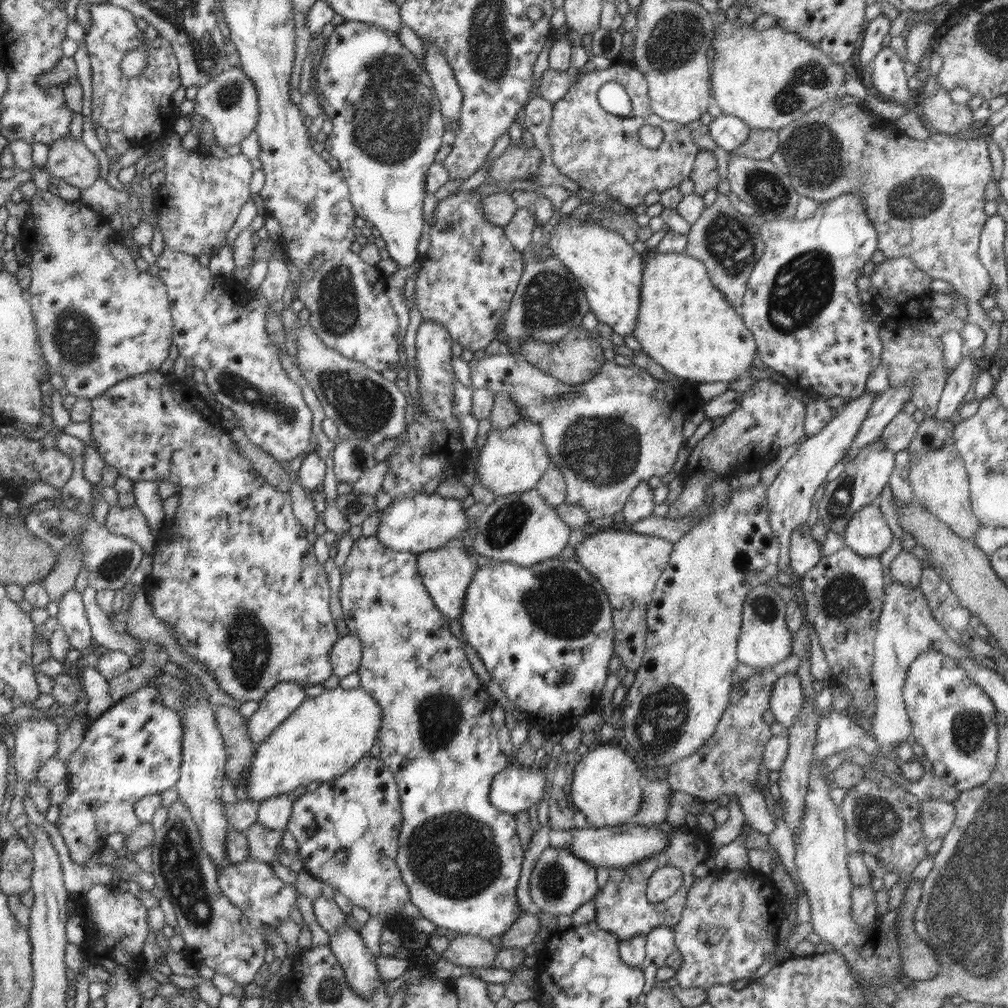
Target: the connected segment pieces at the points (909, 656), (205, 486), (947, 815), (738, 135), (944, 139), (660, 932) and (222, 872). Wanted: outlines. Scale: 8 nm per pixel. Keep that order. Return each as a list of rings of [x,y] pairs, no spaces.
[[[892,581],[884,590],[885,600],[878,620],[878,632],[873,642],[871,677],[876,691],[876,706],[870,718],[869,731],[877,742],[879,752],[895,752],[896,746],[906,741],[911,734],[910,719],[902,698],[902,688],[910,664],[919,654],[931,648],[958,660],[973,658],[938,625],[920,588],[906,587],[902,583]]]
[[[150,371],[119,380],[114,386],[107,388],[106,392],[91,399],[91,407],[93,411],[89,418],[90,436],[91,440],[95,440],[97,451],[105,460],[105,464],[109,464],[112,469],[116,469],[119,474],[130,478],[134,483],[141,480],[171,482],[179,488],[177,490],[179,505],[172,518],[176,531],[168,536],[170,540],[158,540],[158,542],[156,540],[154,554],[151,555],[152,574],[146,578],[142,586],[144,593],[150,597],[154,615],[162,623],[174,629],[178,646],[188,656],[203,664],[218,680],[218,687],[226,695],[232,696],[234,701],[240,703],[263,701],[264,696],[274,689],[276,684],[298,683],[305,690],[307,687],[323,684],[327,678],[330,678],[332,665],[329,654],[339,635],[329,608],[330,588],[324,565],[317,563],[312,538],[292,513],[290,493],[276,490],[268,484],[252,463],[237,451],[237,446],[233,443],[230,433],[224,430],[220,414],[216,412],[213,405],[207,403],[196,388],[176,378],[172,373]]]
[[[938,799],[919,801],[919,819],[928,844],[944,837],[954,824],[957,812],[952,802]]]
[[[720,114],[708,125],[709,135],[720,148],[731,153],[738,146],[746,144],[752,128],[738,118]]]
[[[844,93],[839,96],[836,101],[826,103],[822,107],[812,109],[808,113],[804,114],[801,119],[794,120],[788,126],[778,129],[778,150],[772,154],[770,160],[779,168],[784,174],[790,176],[790,180],[794,190],[799,194],[799,196],[807,196],[812,198],[818,203],[818,206],[824,205],[825,202],[829,200],[834,200],[847,192],[855,192],[855,194],[861,194],[863,196],[864,207],[866,207],[866,215],[868,219],[872,221],[872,225],[878,233],[878,249],[883,252],[885,257],[899,257],[905,256],[910,260],[914,261],[914,264],[922,269],[926,274],[929,274],[933,279],[945,280],[953,286],[959,295],[964,296],[967,300],[968,307],[968,323],[978,324],[980,328],[985,332],[985,344],[981,349],[981,356],[987,356],[991,361],[994,360],[994,356],[998,352],[998,344],[1000,338],[1000,327],[1001,323],[992,322],[988,319],[986,310],[982,309],[980,305],[980,299],[985,296],[991,287],[991,278],[986,267],[982,264],[979,259],[979,236],[981,235],[981,230],[988,216],[984,211],[986,204],[986,199],[984,198],[984,191],[989,190],[989,184],[992,175],[992,163],[990,163],[990,153],[988,150],[988,138],[954,138],[951,135],[944,135],[941,133],[935,133],[932,131],[928,140],[912,139],[910,136],[902,133],[894,124],[890,121],[885,122],[882,119],[876,118],[874,114],[870,111],[866,111],[861,105],[858,104],[846,104],[841,105],[840,100],[844,97]]]
[[[673,927],[655,928],[645,937],[645,959],[640,966],[645,976],[644,994],[654,988],[656,971],[665,965],[667,956],[670,956],[670,953],[677,948]]]
[[[246,859],[237,863],[228,863],[217,871],[217,883],[222,894],[235,904],[242,914],[252,923],[265,923],[272,928],[279,927],[296,910],[296,889],[276,877],[271,864],[258,859]]]

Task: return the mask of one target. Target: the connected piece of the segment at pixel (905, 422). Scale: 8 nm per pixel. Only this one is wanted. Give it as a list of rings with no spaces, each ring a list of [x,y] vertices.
[[[900,411],[884,427],[880,439],[888,450],[892,450],[895,453],[907,450],[910,441],[917,433],[918,427],[919,424],[916,423],[912,415]]]

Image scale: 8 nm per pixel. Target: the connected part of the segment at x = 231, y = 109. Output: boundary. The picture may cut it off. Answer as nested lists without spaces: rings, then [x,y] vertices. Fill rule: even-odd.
[[[240,66],[230,67],[218,76],[214,76],[210,83],[198,88],[195,99],[196,106],[192,116],[202,116],[214,127],[214,138],[220,148],[240,145],[241,142],[256,130],[260,107],[258,107],[258,92],[254,83],[246,77]]]

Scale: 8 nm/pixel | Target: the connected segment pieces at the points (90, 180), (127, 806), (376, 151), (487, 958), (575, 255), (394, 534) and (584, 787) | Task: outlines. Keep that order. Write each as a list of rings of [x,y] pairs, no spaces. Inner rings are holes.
[[[71,134],[56,140],[49,148],[45,169],[52,177],[58,176],[80,190],[92,186],[99,178],[99,163],[96,156]]]
[[[152,684],[113,703],[105,713],[86,726],[82,744],[66,761],[68,796],[59,804],[59,817],[55,823],[64,837],[72,862],[85,865],[94,853],[106,846],[108,836],[116,833],[124,835],[123,847],[128,857],[153,844],[155,832],[152,825],[138,820],[133,804],[143,796],[161,794],[178,782],[182,764],[182,733],[182,719],[178,711],[162,704],[160,693]]]
[[[348,20],[336,25],[333,32],[328,36],[319,66],[315,77],[318,81],[319,92],[317,100],[324,107],[328,119],[334,124],[332,134],[328,135],[324,147],[332,157],[340,162],[339,170],[348,183],[349,199],[354,211],[356,211],[356,217],[360,216],[364,220],[370,220],[380,230],[381,242],[386,242],[385,248],[390,254],[389,258],[394,260],[397,266],[412,266],[418,258],[418,243],[424,227],[424,199],[428,193],[425,189],[426,173],[429,166],[434,163],[440,147],[443,146],[442,137],[446,128],[446,121],[440,112],[440,100],[434,91],[429,74],[421,64],[418,64],[416,55],[402,46],[401,40],[395,35],[395,32],[381,26]]]
[[[459,934],[450,940],[447,949],[441,954],[441,958],[470,968],[494,967],[497,952],[500,949],[489,939],[474,935]]]
[[[558,213],[548,227],[551,237],[547,244],[571,276],[583,288],[589,310],[620,336],[633,335],[640,308],[643,268],[646,256],[636,252],[619,232],[596,222],[580,222]]]
[[[393,494],[392,502],[379,516],[379,525],[375,537],[395,552],[424,553],[444,548],[450,539],[461,539],[470,526],[466,519],[467,508],[458,499],[443,498],[439,494],[415,494],[406,496]]]
[[[601,746],[588,748],[588,754],[581,756],[574,768],[570,794],[572,802],[592,826],[604,828],[604,826],[616,826],[630,824],[633,816],[637,814],[643,800],[643,789],[638,780],[642,775],[642,769],[638,768],[633,757],[620,746]]]

